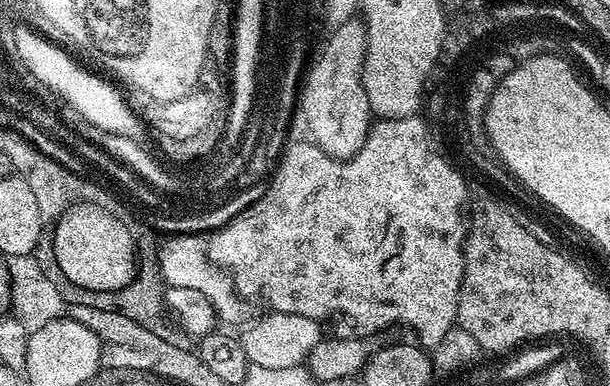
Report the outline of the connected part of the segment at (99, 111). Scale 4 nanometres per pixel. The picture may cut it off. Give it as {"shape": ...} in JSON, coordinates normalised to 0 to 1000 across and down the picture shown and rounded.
{"shape":[[[66,83],[57,91],[28,91],[28,122],[31,137],[38,142],[38,153],[48,163],[48,174],[54,174],[54,184],[77,210],[80,220],[87,220],[90,231],[97,231],[107,251],[113,251],[113,262],[133,282],[133,293],[146,303],[146,313],[175,342],[192,345],[215,363],[230,368],[238,347],[238,329],[231,308],[213,282],[210,259],[200,241],[185,228],[184,220],[172,210],[164,192],[152,194],[136,171],[130,168],[116,145],[110,142],[95,114],[85,111],[77,122],[77,132],[57,132],[61,122],[67,122],[67,111],[74,109],[77,96]]]}

